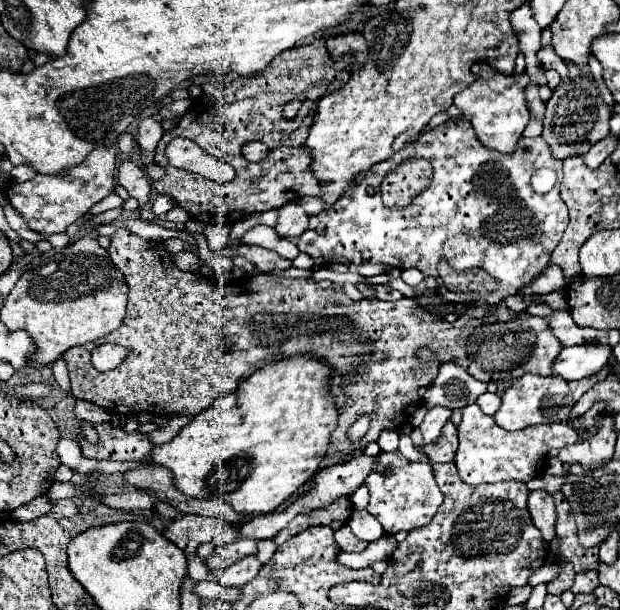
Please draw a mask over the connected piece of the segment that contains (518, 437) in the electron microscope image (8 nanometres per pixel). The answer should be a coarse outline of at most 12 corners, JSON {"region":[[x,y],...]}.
{"region":[[478,405],[462,409],[456,467],[468,485],[544,473],[566,423],[504,431]]}

